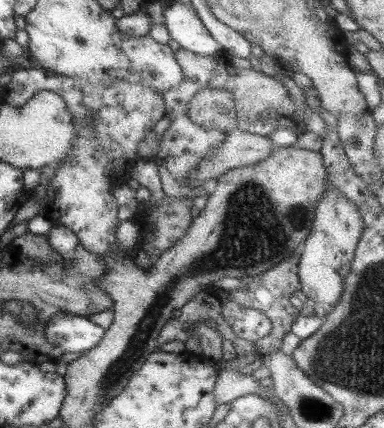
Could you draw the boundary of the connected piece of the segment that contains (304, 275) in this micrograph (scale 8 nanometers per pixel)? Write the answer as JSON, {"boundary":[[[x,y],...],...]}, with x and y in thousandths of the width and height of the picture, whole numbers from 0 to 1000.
{"boundary":[[[852,435],[836,467],[820,474],[815,495],[815,526],[792,561],[771,638],[781,664],[779,675],[802,701],[854,720],[883,701],[891,685],[893,654],[880,631],[922,603],[922,584],[940,551],[945,521],[924,479],[862,435]]]}

